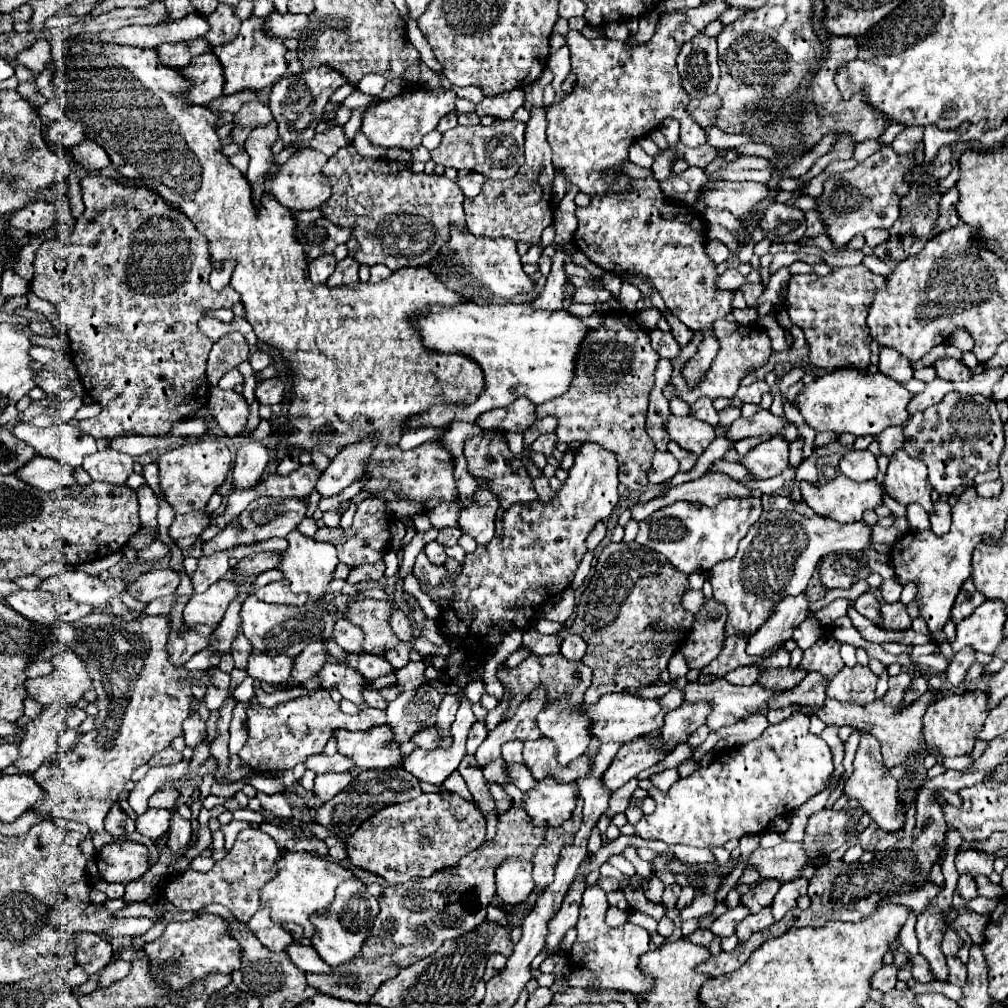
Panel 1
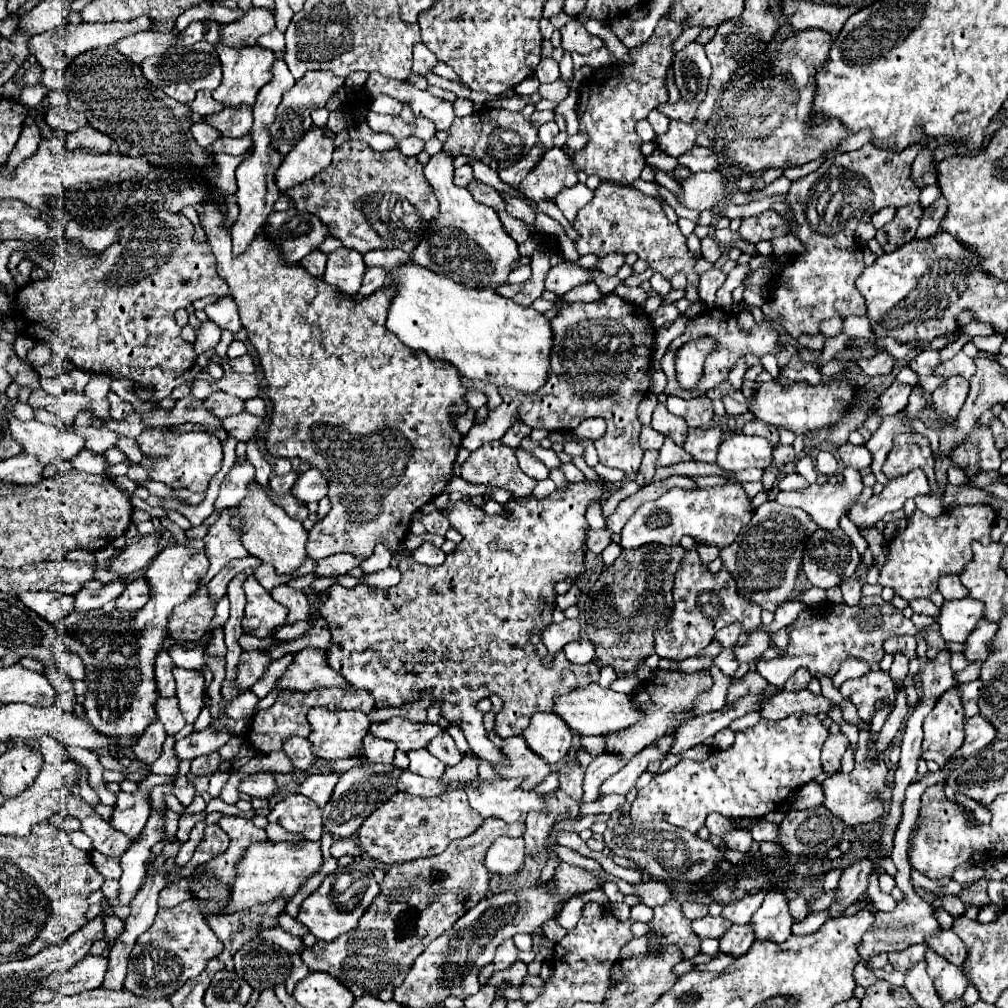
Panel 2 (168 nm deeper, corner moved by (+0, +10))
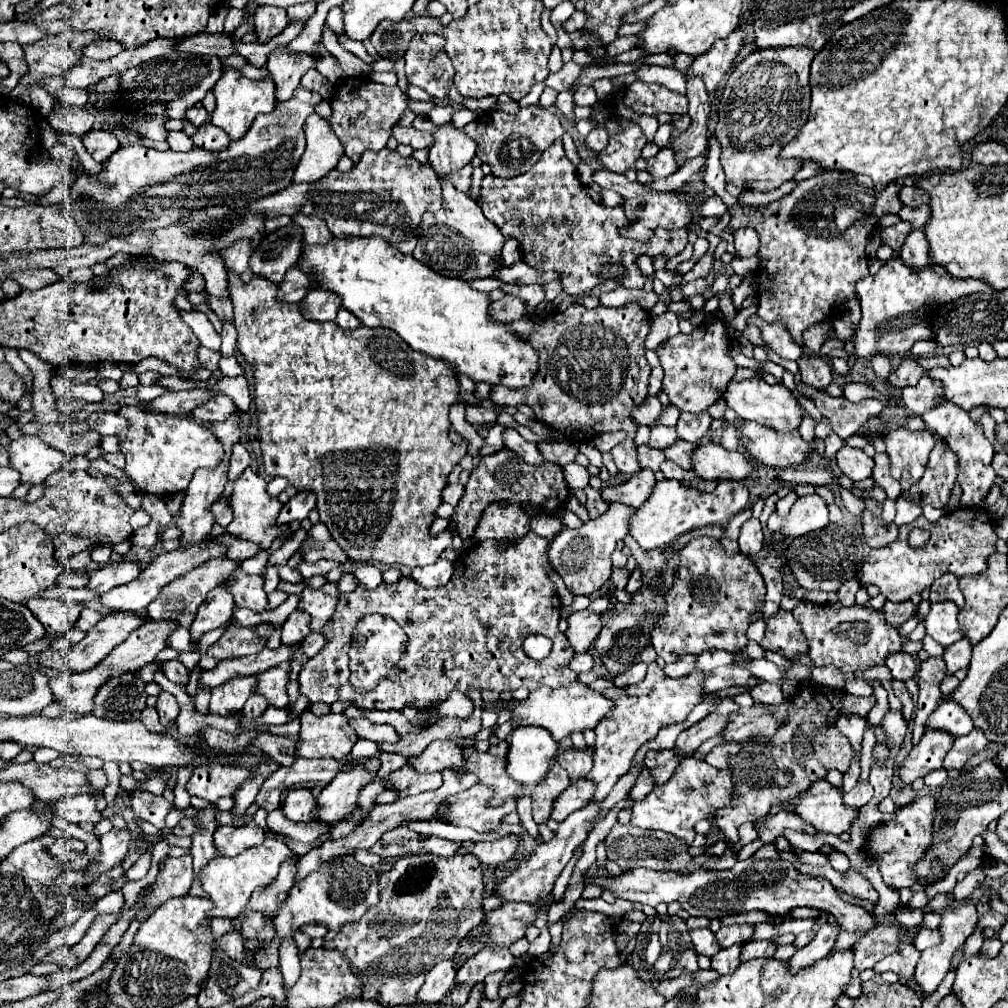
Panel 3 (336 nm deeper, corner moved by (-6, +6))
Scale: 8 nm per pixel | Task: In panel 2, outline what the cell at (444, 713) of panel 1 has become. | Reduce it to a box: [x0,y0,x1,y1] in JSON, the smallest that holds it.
[428,730,462,766]

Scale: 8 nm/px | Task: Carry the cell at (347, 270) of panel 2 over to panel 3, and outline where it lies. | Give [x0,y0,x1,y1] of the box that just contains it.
[300,286,340,322]

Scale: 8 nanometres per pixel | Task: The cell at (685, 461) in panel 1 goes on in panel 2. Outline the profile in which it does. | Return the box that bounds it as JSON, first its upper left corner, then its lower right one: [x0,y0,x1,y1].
[658,438,692,468]

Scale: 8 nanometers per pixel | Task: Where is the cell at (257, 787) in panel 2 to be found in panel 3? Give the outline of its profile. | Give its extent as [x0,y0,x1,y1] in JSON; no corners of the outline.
[186,764,254,802]

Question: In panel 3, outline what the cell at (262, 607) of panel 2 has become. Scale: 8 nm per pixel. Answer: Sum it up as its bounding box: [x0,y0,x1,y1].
[226,568,268,612]

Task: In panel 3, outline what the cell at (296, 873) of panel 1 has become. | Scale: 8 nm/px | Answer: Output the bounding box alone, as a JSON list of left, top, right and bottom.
[200,840,298,918]

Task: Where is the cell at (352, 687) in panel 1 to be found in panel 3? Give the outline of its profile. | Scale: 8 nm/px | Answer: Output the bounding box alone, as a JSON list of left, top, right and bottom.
[258,662,288,708]

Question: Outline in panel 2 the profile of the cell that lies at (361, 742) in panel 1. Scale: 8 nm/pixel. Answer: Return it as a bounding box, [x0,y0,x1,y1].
[308,708,370,760]

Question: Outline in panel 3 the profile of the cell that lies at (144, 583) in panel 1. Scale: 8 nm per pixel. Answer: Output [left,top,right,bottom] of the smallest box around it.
[40,612,148,672]

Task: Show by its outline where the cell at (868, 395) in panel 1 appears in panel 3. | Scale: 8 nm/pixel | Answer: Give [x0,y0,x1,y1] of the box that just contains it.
[722,380,804,432]

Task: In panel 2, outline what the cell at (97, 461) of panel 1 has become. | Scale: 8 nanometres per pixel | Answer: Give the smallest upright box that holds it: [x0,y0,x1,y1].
[70,448,108,474]

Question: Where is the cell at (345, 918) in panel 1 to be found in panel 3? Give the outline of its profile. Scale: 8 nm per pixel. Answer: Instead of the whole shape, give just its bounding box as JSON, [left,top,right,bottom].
[273,856,380,990]

